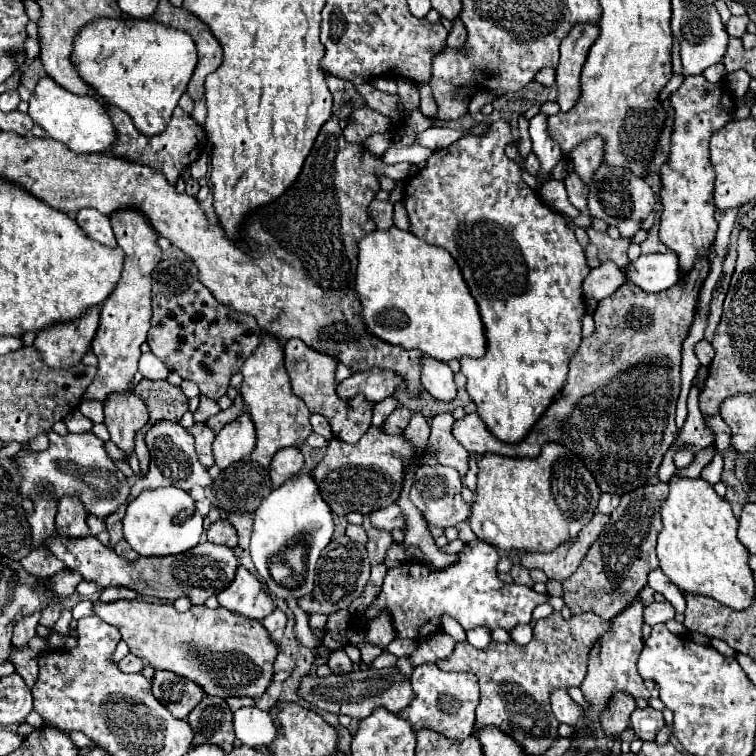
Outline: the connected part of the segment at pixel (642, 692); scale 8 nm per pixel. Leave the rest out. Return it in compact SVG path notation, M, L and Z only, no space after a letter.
M637 596L635 602L631 602L631 606L627 606L627 610L623 610L621 614L617 614L611 620L609 632L605 632L589 652L589 670L587 670L587 676L581 684L581 692L583 692L585 700L589 702L589 708L585 710L585 718L589 720L589 728L593 728L601 722L601 714L609 706L615 692L627 692L633 698L645 698L645 700L659 696L658 686L653 690L645 688L643 678L639 678L639 672L635 666L637 658L645 646L643 636L641 636L641 628L645 624L643 610L645 610L645 604Z

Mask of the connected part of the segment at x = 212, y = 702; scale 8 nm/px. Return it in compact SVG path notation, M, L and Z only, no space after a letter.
M205 696L187 718L193 730L193 744L217 744L227 754L233 750L233 714L223 698Z

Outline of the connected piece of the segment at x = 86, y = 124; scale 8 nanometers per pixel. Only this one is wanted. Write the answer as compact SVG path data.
M43 76L33 90L33 98L35 100L29 100L29 116L33 118L33 122L39 124L43 130L47 130L53 140L63 142L71 150L107 152L111 142L115 140L113 126L111 126L111 120L107 118L105 108L91 98L81 98L63 90L53 78Z

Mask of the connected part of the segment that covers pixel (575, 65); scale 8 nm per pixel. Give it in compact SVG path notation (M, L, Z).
M575 24L567 38L561 42L561 60L557 66L557 102L563 112L573 108L579 98L579 74L597 36L599 28L595 24Z

